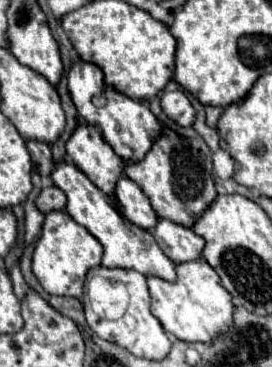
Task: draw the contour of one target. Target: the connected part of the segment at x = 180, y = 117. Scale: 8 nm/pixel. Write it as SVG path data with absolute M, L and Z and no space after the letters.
M164 92L162 94L162 110L180 126L192 126L196 120L196 110L188 100L186 92Z

